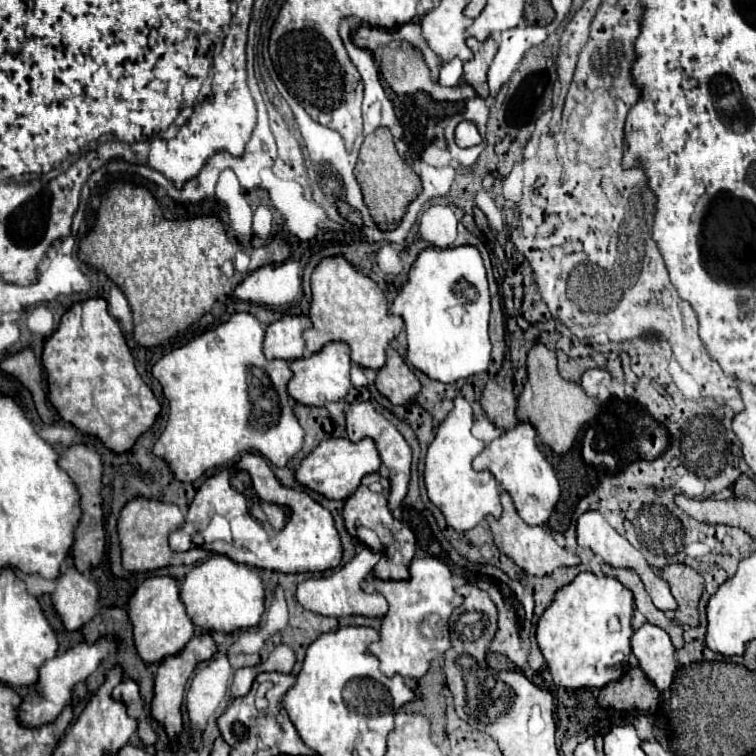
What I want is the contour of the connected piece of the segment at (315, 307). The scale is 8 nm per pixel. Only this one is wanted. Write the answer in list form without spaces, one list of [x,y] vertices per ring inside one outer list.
[[[342,255],[322,259],[312,273],[312,303],[310,319],[312,329],[306,329],[306,353],[320,351],[330,341],[346,341],[352,349],[352,361],[380,369],[386,363],[388,343],[402,331],[404,321],[396,315],[388,315],[388,303],[384,291],[366,275],[356,271]]]

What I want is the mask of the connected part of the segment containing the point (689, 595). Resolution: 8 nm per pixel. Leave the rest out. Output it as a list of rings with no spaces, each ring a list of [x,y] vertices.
[[[676,563],[676,565],[666,565],[666,569],[660,571],[662,579],[670,585],[674,599],[678,601],[676,609],[676,621],[686,623],[690,627],[700,625],[698,617],[698,601],[704,591],[704,579],[698,571],[694,571],[688,565]]]

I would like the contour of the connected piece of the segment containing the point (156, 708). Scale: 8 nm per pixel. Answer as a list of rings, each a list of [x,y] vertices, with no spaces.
[[[202,631],[202,633],[194,635],[180,653],[168,655],[168,657],[164,657],[160,661],[158,673],[156,673],[156,687],[154,687],[154,701],[152,701],[152,717],[164,725],[164,729],[166,729],[166,733],[168,733],[170,739],[176,739],[182,733],[182,729],[184,729],[184,723],[182,723],[182,699],[184,699],[186,681],[190,679],[194,667],[200,661],[212,659],[214,653],[216,653],[216,643],[214,643],[212,635],[208,631]]]

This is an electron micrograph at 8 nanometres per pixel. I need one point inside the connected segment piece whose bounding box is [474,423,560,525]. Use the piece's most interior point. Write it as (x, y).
(513, 458)

